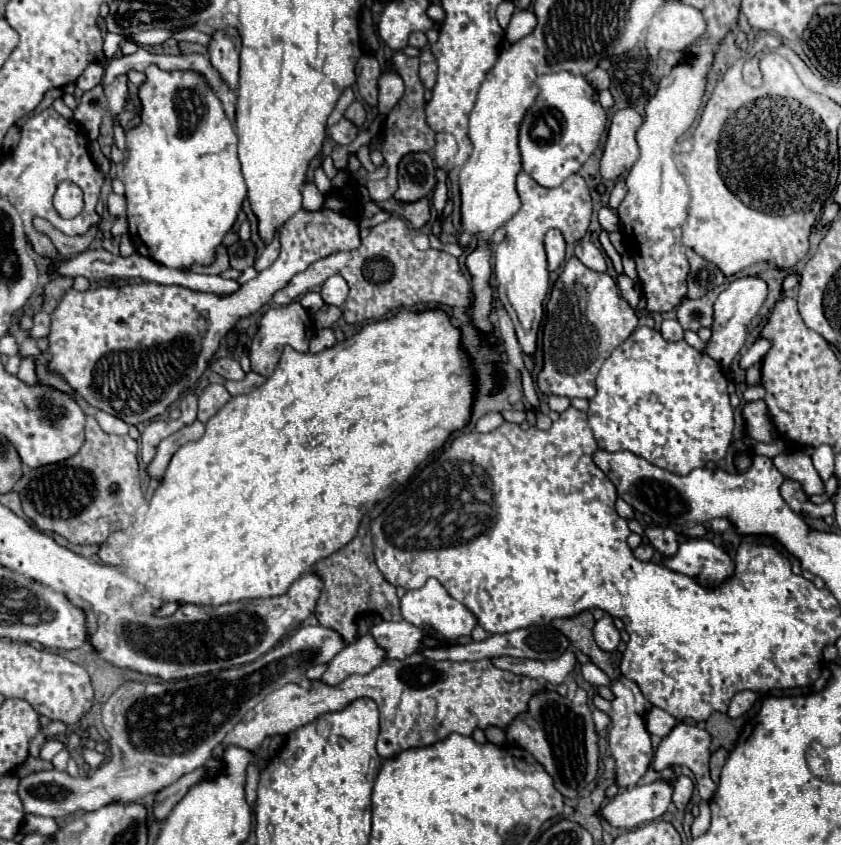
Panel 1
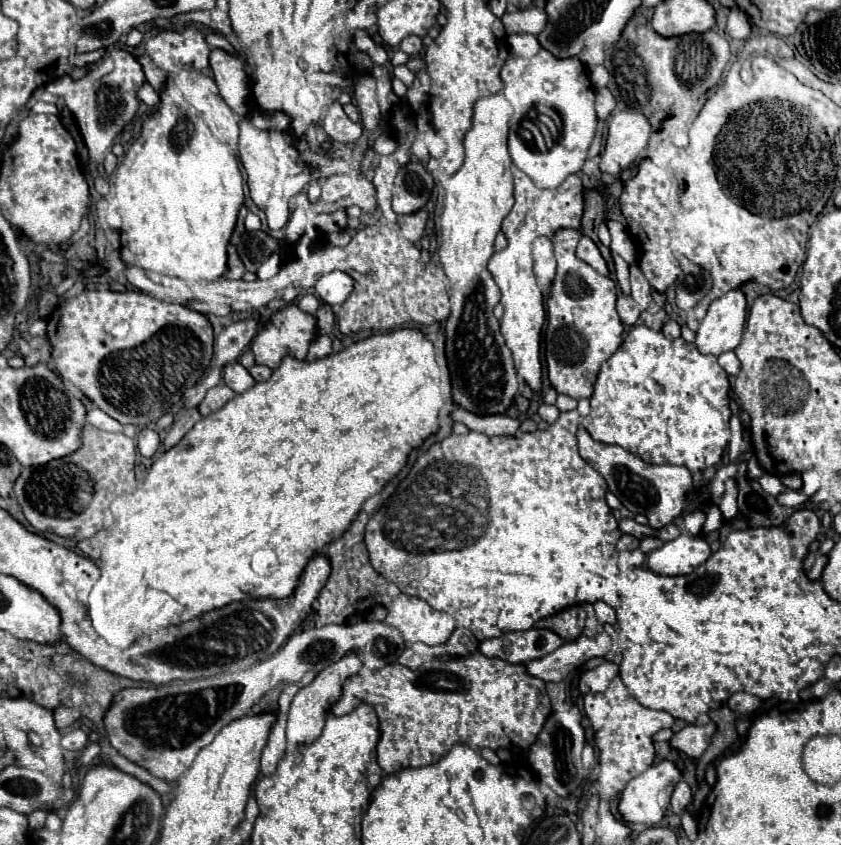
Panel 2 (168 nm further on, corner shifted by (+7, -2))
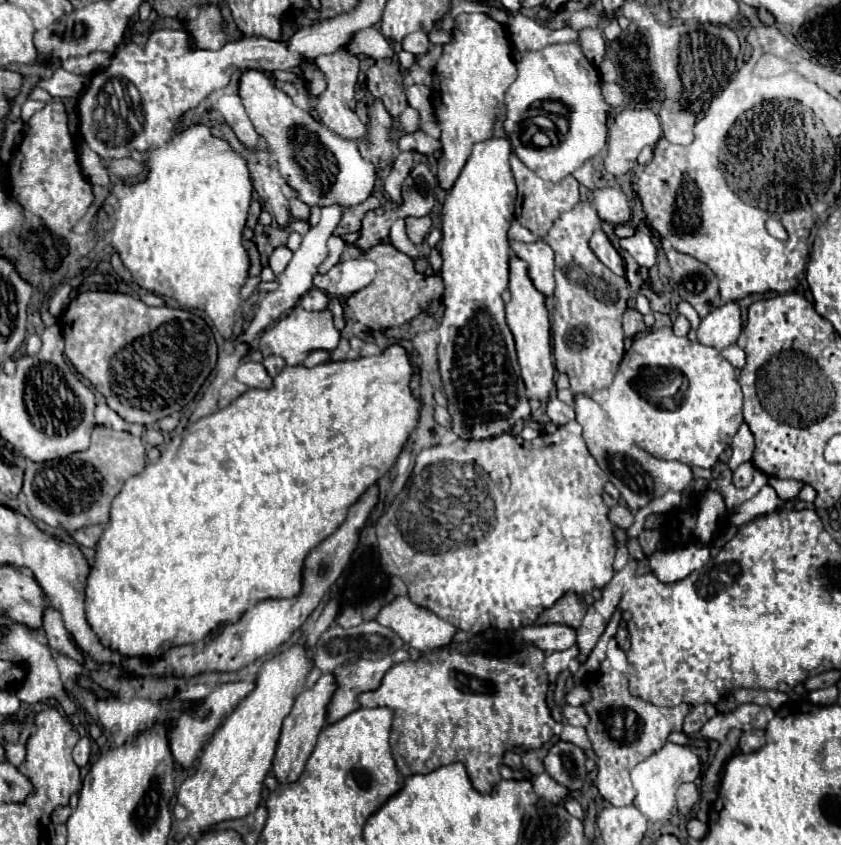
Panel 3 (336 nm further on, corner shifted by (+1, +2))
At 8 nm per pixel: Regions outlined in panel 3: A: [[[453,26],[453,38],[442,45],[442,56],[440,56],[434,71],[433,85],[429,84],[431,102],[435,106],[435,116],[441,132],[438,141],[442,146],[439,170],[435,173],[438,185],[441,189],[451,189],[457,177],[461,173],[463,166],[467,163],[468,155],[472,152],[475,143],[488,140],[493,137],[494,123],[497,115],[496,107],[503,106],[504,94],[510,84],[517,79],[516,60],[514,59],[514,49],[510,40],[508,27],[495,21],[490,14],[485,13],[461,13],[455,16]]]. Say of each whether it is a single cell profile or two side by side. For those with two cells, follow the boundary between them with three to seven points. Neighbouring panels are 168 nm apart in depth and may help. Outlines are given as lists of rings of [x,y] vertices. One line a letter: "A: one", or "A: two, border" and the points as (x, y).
A: one

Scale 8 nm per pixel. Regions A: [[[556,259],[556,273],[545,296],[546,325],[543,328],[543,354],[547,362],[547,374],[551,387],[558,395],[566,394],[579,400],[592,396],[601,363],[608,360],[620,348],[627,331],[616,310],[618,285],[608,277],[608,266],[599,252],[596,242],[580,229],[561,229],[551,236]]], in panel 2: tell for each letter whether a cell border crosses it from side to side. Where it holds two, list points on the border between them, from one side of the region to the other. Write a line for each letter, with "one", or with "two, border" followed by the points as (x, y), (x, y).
A: two, border (582, 235), (576, 244), (575, 254), (601, 274), (607, 276)

